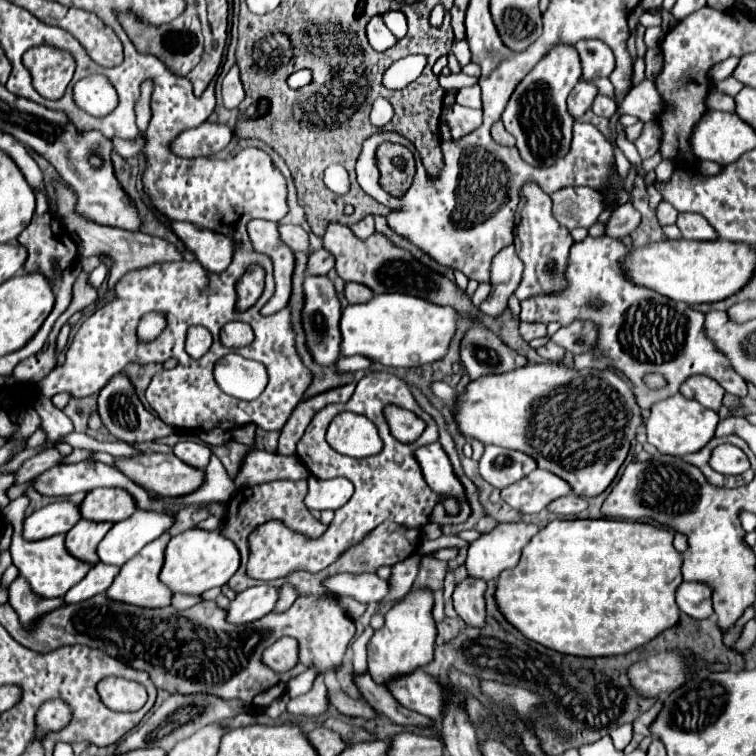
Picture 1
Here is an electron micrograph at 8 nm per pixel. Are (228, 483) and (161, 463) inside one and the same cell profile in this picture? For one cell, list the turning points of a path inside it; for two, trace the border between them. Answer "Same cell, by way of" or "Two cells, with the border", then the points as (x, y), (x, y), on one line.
Two cells, with the border (168, 500), (193, 494), (200, 486), (203, 486), (205, 470)

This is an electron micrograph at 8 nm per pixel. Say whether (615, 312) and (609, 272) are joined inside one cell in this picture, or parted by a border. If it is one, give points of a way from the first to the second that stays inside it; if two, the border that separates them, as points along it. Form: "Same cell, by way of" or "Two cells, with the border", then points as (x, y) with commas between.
Same cell, by way of (616, 307)

